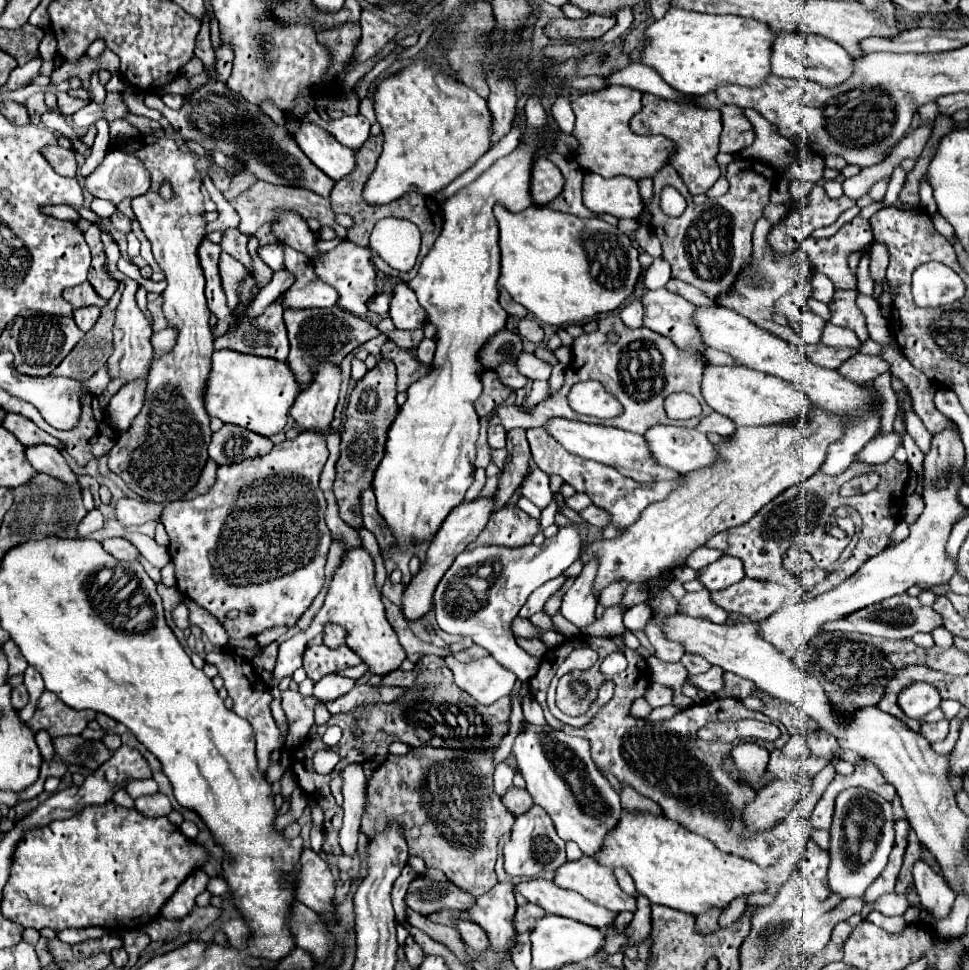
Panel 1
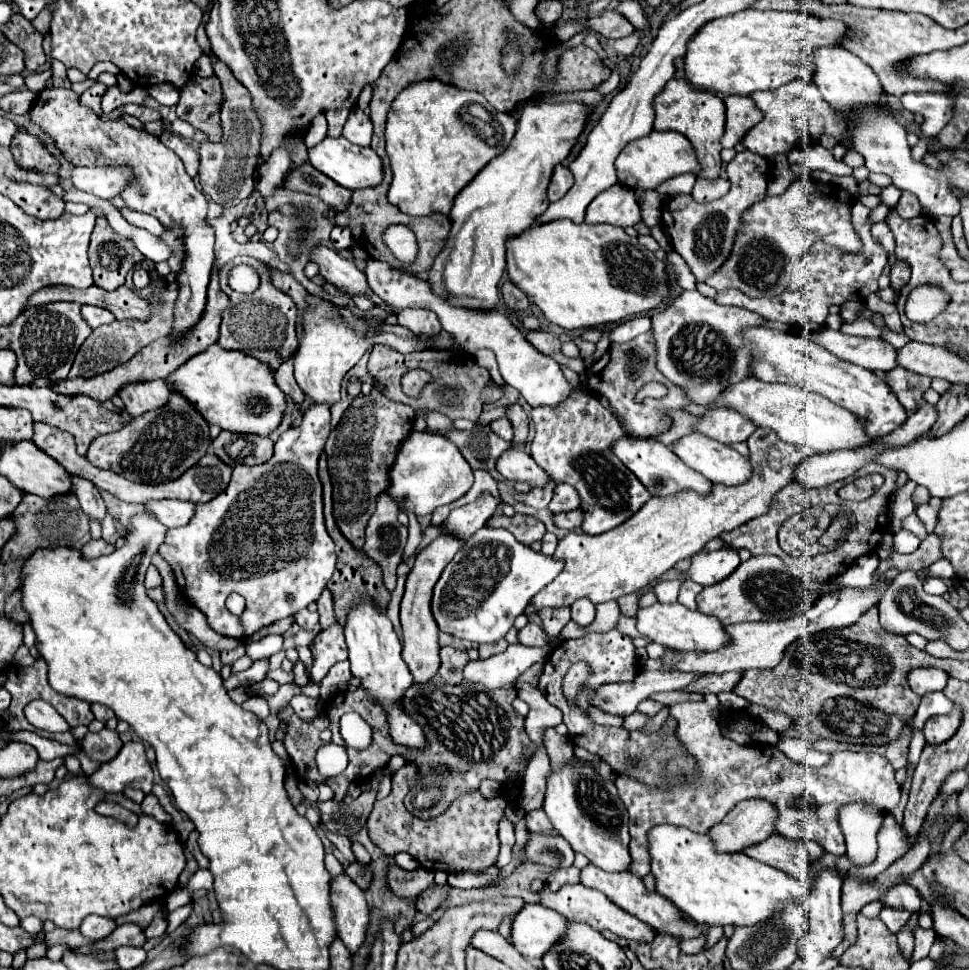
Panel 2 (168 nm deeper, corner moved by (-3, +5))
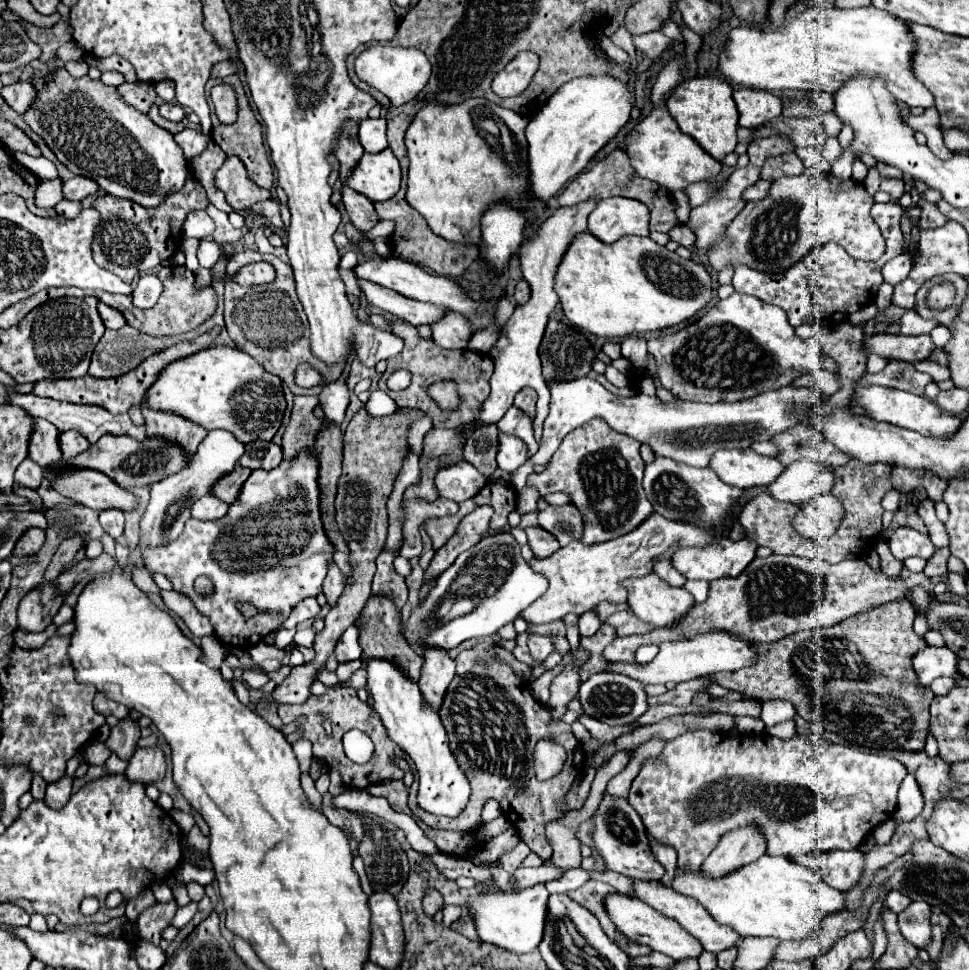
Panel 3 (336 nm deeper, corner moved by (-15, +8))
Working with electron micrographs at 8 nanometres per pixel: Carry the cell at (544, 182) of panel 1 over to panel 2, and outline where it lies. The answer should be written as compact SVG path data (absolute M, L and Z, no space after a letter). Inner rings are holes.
M556 165L552 179L550 179L550 185L548 185L548 199L550 201L562 199L572 185L574 185L574 177L572 177L570 169L564 165Z

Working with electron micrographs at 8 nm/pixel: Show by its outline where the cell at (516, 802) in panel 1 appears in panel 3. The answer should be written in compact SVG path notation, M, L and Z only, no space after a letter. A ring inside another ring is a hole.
M572 810L562 820L546 826L546 836L550 838L554 848L554 854L550 860L558 868L570 870L580 866L582 856L580 856L580 842L576 840L576 830L578 830L578 824L584 822L586 818L588 814L584 810Z

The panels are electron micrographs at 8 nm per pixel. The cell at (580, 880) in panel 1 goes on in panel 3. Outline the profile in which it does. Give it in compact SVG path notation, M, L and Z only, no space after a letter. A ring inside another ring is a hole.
M636 880L634 882L634 888L636 888L636 898L640 898L642 902L646 902L648 906L652 906L654 910L658 910L660 914L676 920L686 932L690 932L696 940L700 940L700 944L708 950L708 952L722 952L722 950L728 950L728 948L734 948L740 940L740 934L734 932L732 928L728 926L722 926L722 924L716 924L716 920L712 920L712 916L708 914L708 910L694 898L688 898L684 894L678 894L676 890L660 884L660 882L642 882L642 880Z

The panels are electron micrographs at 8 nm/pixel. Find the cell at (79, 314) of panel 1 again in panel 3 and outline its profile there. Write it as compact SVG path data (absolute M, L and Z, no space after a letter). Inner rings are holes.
M102 302L98 304L98 312L100 312L100 316L102 316L102 320L104 320L106 328L112 328L112 330L120 330L120 328L126 324L124 316L122 316L118 310L114 310L114 308L110 308L110 306L102 304Z

